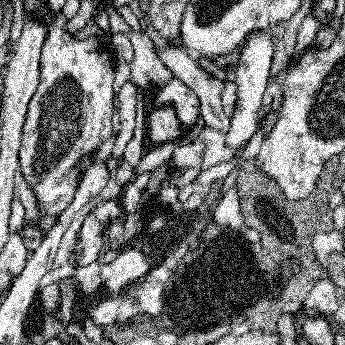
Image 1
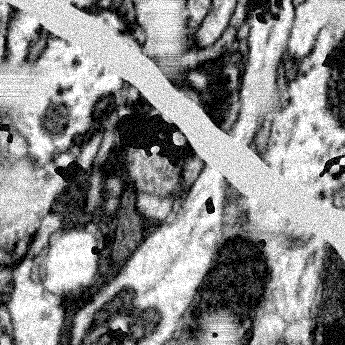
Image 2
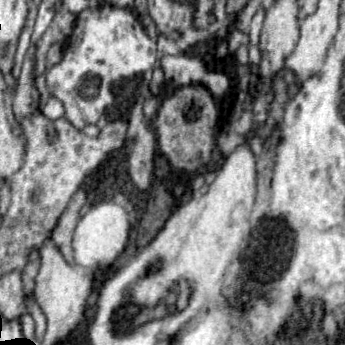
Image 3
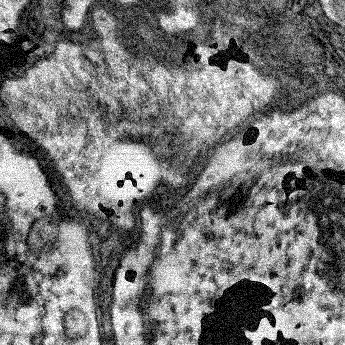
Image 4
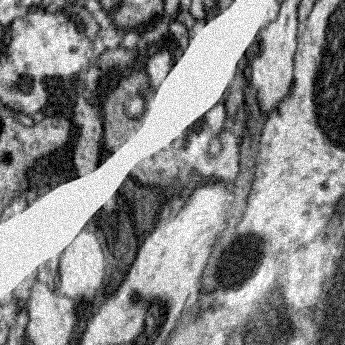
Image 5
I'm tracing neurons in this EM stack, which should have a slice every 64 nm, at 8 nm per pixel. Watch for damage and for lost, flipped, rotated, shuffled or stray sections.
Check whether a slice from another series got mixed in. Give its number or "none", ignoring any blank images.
4

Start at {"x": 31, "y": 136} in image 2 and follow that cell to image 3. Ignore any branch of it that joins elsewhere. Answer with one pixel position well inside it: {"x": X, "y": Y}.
{"x": 108, "y": 46}

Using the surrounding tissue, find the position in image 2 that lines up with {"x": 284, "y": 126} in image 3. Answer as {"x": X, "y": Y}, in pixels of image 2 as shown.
{"x": 275, "y": 122}

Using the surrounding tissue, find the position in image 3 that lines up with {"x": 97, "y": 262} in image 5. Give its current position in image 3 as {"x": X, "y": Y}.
{"x": 121, "y": 230}

